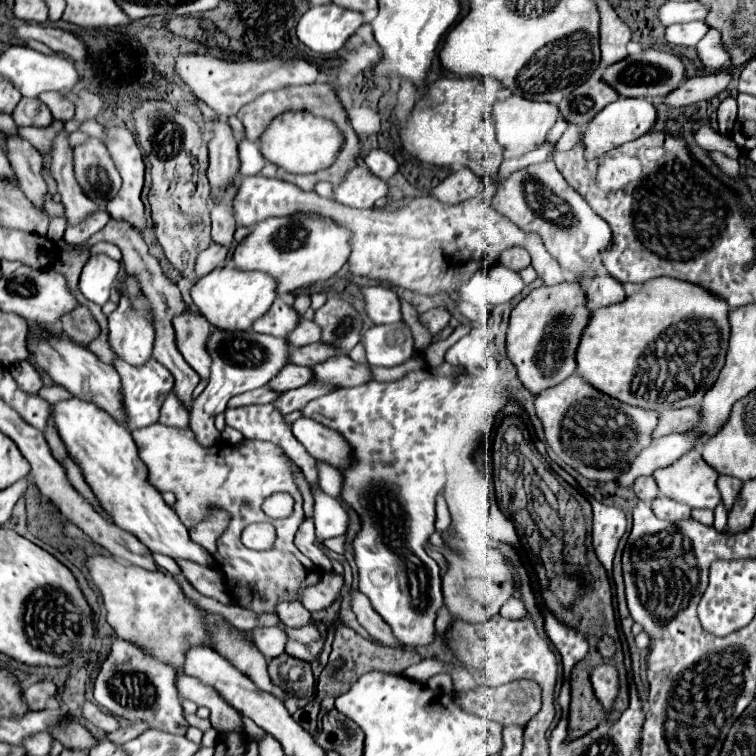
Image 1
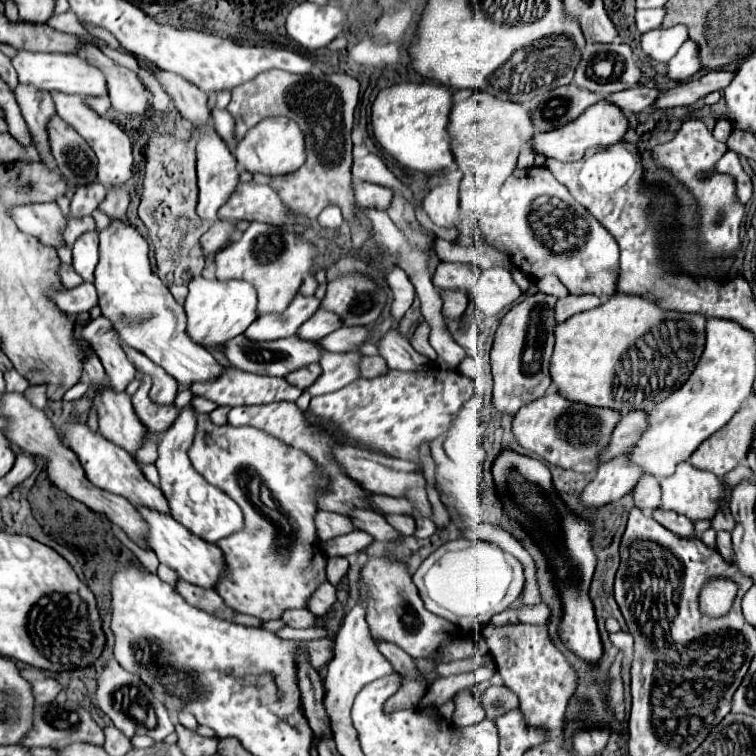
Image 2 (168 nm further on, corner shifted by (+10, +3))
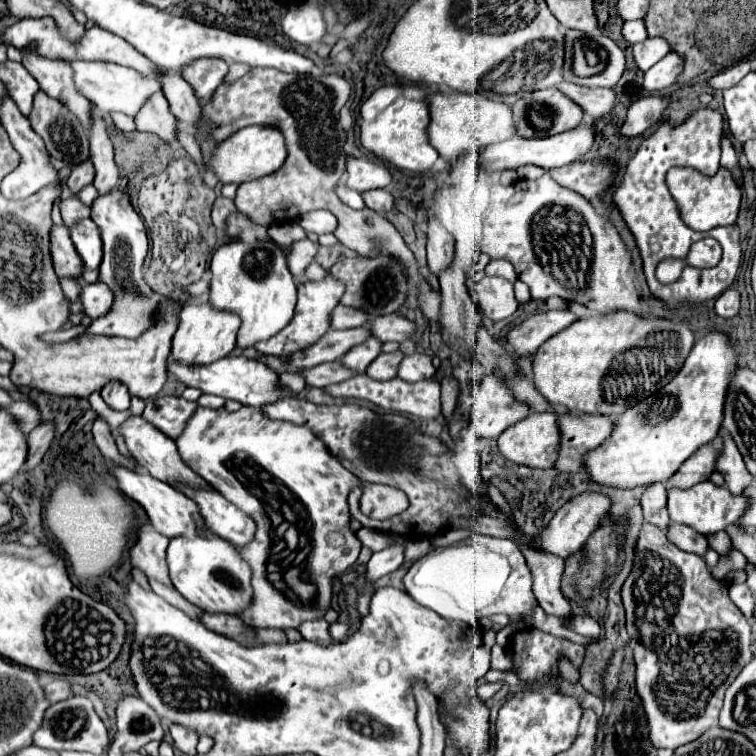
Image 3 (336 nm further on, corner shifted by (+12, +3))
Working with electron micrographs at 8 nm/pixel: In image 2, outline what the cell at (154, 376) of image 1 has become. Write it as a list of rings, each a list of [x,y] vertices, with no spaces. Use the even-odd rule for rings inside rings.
[[[138,375],[138,381],[140,381],[140,389],[136,391],[136,395],[132,397],[132,403],[134,403],[134,411],[136,415],[140,417],[140,421],[150,429],[150,431],[158,431],[158,433],[164,433],[172,421],[176,421],[180,409],[172,403],[172,405],[158,405],[154,403],[150,397],[148,397],[148,389],[150,389],[150,383],[148,383],[148,377],[140,377]]]

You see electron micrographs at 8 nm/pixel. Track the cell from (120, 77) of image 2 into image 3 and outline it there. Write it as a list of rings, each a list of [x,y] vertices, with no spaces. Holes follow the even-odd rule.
[[[162,91],[148,97],[148,101],[136,113],[134,121],[136,121],[138,131],[156,133],[158,137],[162,137],[168,143],[176,141],[176,137],[174,137],[174,133],[176,133],[176,117],[172,117],[170,105],[168,105]]]

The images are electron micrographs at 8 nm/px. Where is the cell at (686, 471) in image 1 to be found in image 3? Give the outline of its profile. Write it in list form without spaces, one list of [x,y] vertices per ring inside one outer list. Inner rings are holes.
[[[702,481],[702,483],[694,485],[694,487],[690,487],[690,489],[678,489],[678,487],[668,489],[668,509],[670,509],[668,513],[670,513],[670,519],[674,523],[690,525],[692,529],[696,529],[702,535],[722,531],[730,523],[736,523],[748,511],[748,505],[750,505],[750,499],[746,495],[736,497],[736,495],[728,493],[726,487],[716,487],[712,481]]]

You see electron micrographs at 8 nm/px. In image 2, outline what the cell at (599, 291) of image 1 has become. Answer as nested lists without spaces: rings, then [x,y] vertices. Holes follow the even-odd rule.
[[[568,295],[568,297],[556,301],[554,321],[556,321],[556,325],[558,323],[564,323],[572,315],[582,313],[582,311],[588,311],[588,309],[594,309],[600,303],[602,303],[602,299],[596,297],[596,295]]]

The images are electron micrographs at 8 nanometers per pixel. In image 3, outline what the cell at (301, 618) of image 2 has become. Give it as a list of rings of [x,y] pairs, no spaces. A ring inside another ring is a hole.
[[[318,619],[318,621],[304,621],[298,631],[302,633],[304,639],[308,641],[320,641],[320,643],[332,643],[334,639],[328,635],[328,623],[326,619]]]

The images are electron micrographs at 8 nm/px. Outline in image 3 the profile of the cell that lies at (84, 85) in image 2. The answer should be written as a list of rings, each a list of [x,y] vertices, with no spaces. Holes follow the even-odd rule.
[[[72,61],[70,67],[74,69],[74,85],[78,93],[84,95],[88,101],[92,101],[98,113],[102,115],[108,115],[110,111],[122,111],[132,117],[136,109],[148,99],[148,95],[160,89],[158,81],[140,77],[140,73],[136,73],[134,69],[120,67],[106,61]]]

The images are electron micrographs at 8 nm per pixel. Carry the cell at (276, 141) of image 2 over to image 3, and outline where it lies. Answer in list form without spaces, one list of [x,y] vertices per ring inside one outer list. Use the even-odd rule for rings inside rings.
[[[250,125],[222,141],[220,149],[216,151],[216,157],[212,157],[212,163],[216,165],[216,177],[220,179],[220,183],[244,183],[278,171],[284,165],[286,157],[288,149],[280,129]]]

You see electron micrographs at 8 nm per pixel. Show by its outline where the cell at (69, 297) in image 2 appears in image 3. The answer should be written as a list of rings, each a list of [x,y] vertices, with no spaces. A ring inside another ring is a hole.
[[[92,283],[92,285],[84,285],[82,293],[80,293],[80,301],[84,305],[84,313],[92,319],[102,317],[104,313],[108,313],[110,305],[112,305],[112,291],[104,285],[104,283]]]

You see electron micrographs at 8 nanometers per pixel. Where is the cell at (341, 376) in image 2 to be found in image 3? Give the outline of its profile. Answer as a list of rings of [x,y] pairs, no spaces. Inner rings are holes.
[[[368,337],[364,343],[352,347],[342,359],[340,363],[350,369],[350,371],[356,371],[356,373],[364,373],[366,367],[380,355],[380,347],[382,343],[376,341],[376,337]]]

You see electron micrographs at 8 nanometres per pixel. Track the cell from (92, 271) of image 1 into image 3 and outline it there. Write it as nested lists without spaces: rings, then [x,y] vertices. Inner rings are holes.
[[[82,219],[70,229],[70,235],[72,235],[74,247],[84,263],[84,267],[98,269],[100,259],[102,259],[102,241],[100,241],[100,233],[98,233],[96,225],[90,219]]]

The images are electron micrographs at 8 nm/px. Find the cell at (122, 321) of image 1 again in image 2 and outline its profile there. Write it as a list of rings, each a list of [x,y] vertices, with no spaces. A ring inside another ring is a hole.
[[[106,317],[92,319],[88,321],[88,325],[84,325],[82,337],[94,345],[98,359],[102,361],[106,375],[110,379],[110,389],[114,389],[116,393],[126,391],[128,383],[136,377],[136,369],[126,359],[122,343],[112,329],[112,323],[108,323]]]

